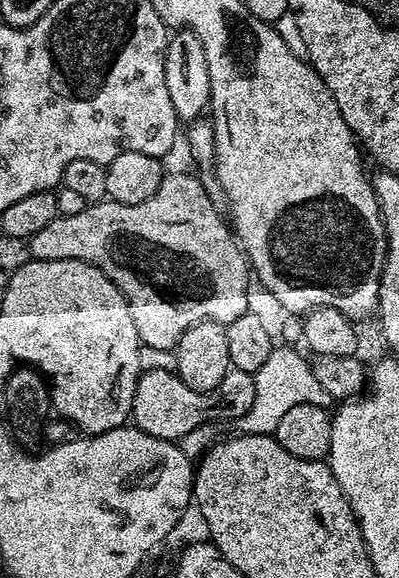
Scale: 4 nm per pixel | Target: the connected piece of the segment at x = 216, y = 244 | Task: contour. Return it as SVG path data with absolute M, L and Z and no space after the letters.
M175 172L164 175L161 186L157 186L157 194L153 194L153 198L145 198L145 202L137 202L136 204L122 204L113 199L99 201L98 204L88 204L85 210L81 210L81 214L69 214L61 216L56 214L45 226L41 226L41 230L37 230L29 238L29 247L34 259L37 260L80 260L86 264L92 264L102 270L107 277L113 282L113 286L117 286L117 290L121 290L121 294L125 298L125 302L129 306L129 314L133 314L133 326L137 326L137 334L139 335L139 343L144 349L153 352L170 352L174 349L175 343L181 338L181 334L185 330L189 330L193 326L197 326L197 322L217 322L226 326L229 322L233 322L233 318L241 318L241 314L245 314L249 310L247 304L247 287L250 286L251 280L253 284L253 272L249 267L246 252L239 246L239 241L235 239L234 231L229 227L228 221L221 213L215 209L215 204L211 201L211 196L207 193L207 188L195 176L190 176L187 172Z

